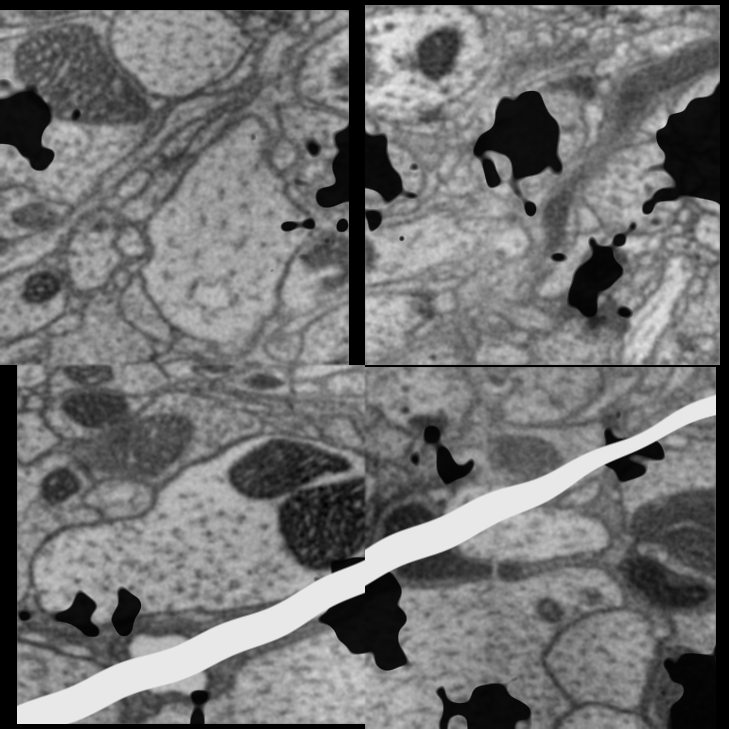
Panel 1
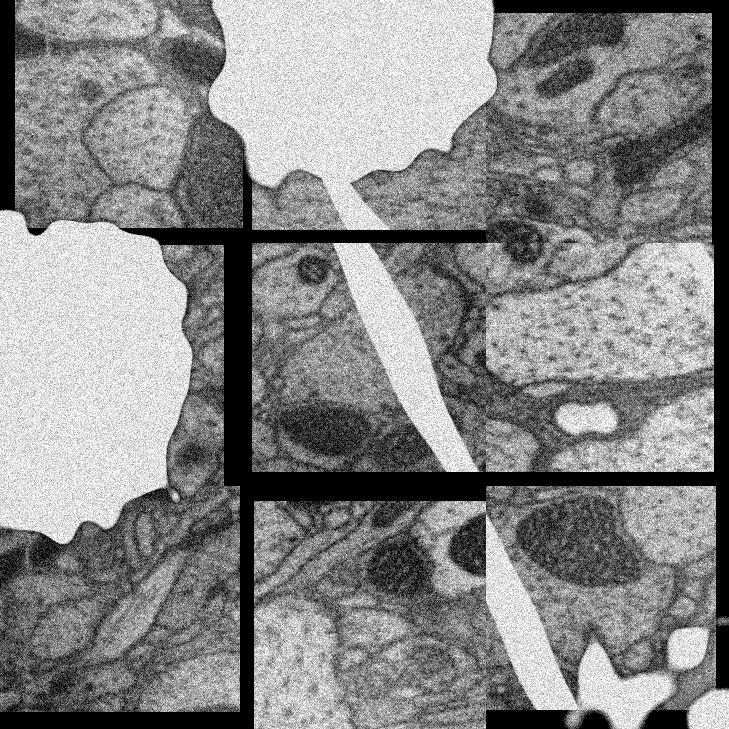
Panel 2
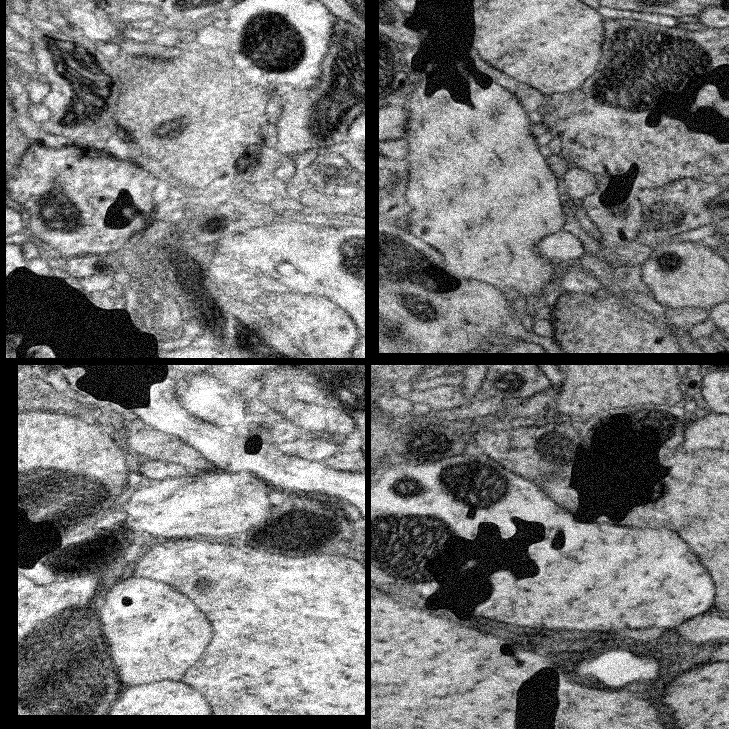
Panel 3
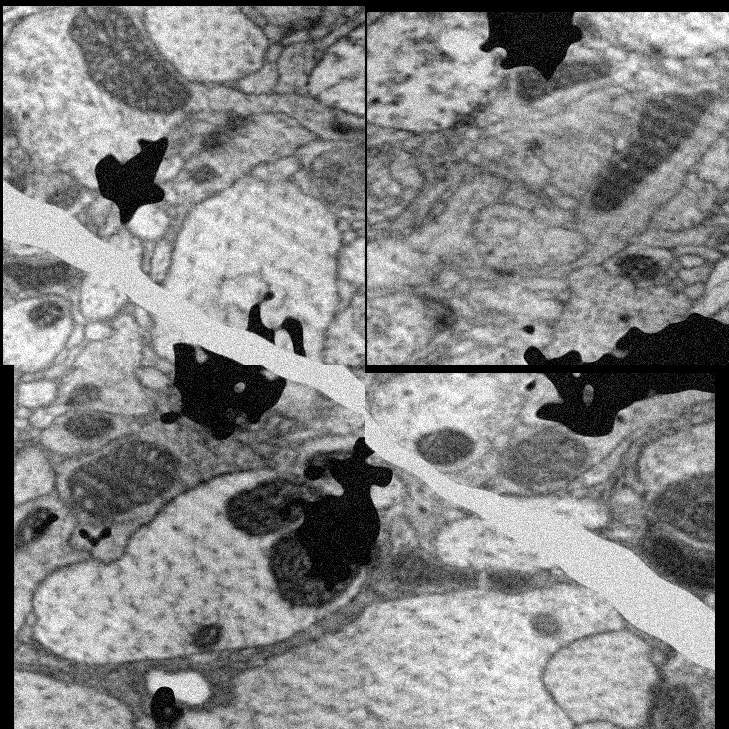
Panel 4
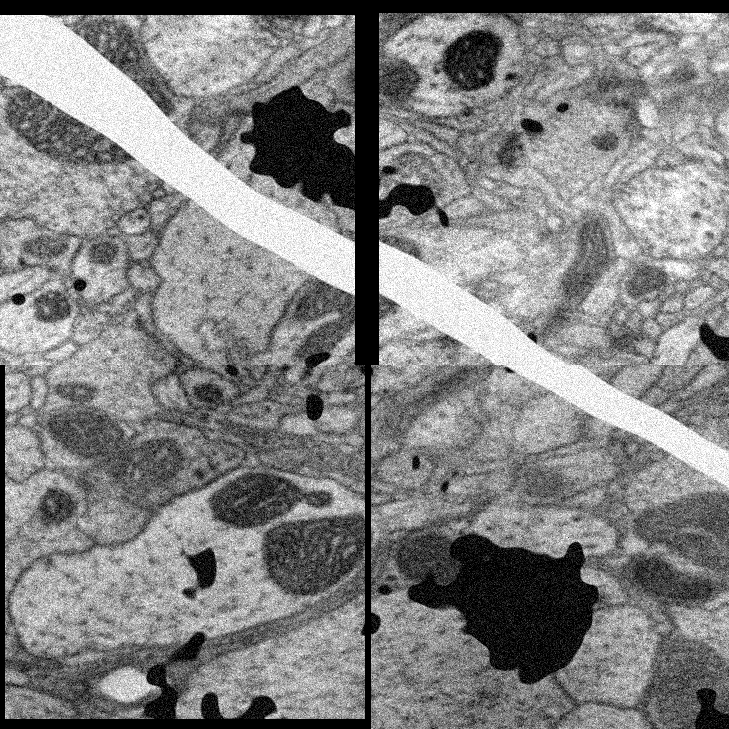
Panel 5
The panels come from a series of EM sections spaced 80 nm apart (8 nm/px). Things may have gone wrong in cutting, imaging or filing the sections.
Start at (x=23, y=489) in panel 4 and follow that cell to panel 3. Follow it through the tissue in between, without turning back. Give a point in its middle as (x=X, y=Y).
(x=715, y=431)

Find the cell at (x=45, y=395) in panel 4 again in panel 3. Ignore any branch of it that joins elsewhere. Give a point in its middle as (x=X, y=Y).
(x=727, y=394)

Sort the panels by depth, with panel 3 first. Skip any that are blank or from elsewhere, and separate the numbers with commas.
3, 2, 5, 1, 4

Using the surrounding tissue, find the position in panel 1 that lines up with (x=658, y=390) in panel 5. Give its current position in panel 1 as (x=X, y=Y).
(x=625, y=395)

